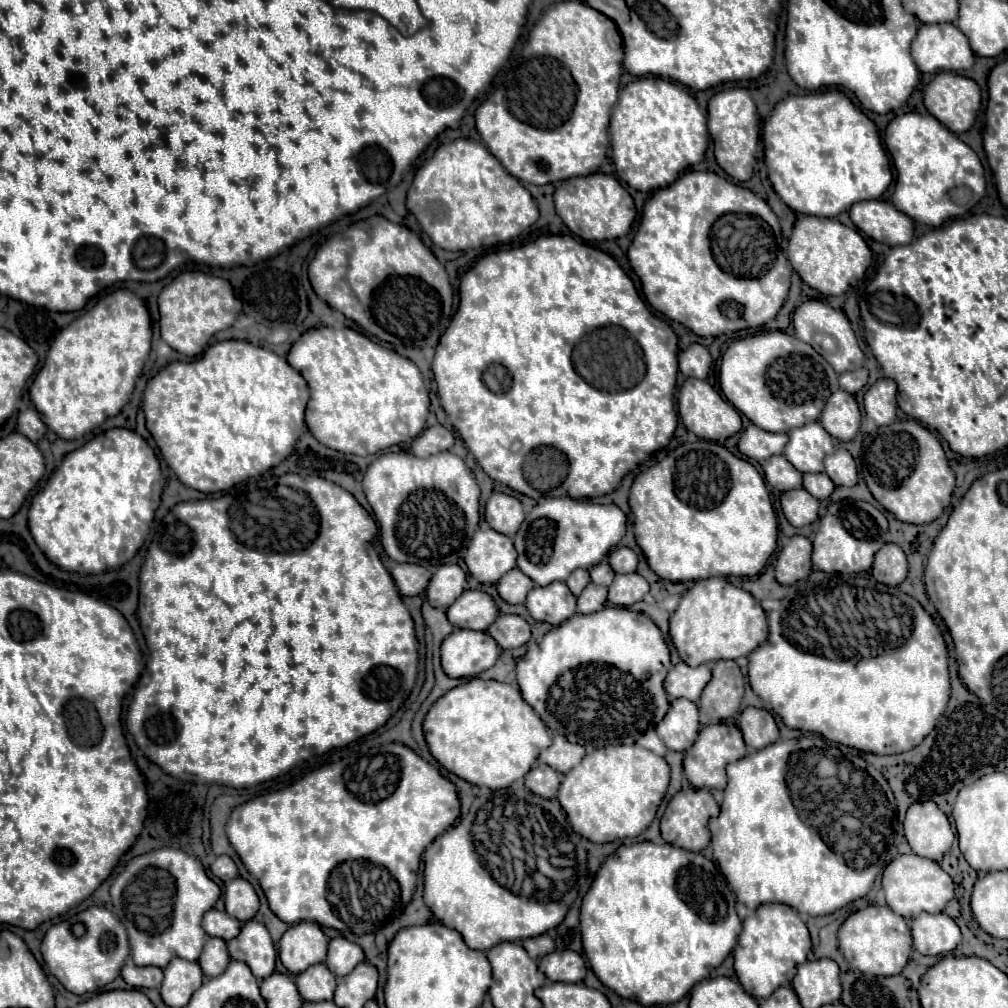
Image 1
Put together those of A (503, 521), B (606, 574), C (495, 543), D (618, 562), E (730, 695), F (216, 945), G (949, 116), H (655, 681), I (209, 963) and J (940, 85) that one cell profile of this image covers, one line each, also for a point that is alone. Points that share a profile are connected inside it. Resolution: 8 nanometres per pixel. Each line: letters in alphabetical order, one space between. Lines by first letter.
A
B
C
D
E
F I
G J
H

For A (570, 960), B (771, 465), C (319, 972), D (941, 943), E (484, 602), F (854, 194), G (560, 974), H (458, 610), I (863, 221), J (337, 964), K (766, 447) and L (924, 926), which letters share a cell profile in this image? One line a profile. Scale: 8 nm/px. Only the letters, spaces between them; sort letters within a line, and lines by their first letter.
A G
B
C
D L
E H
F
I
J
K

